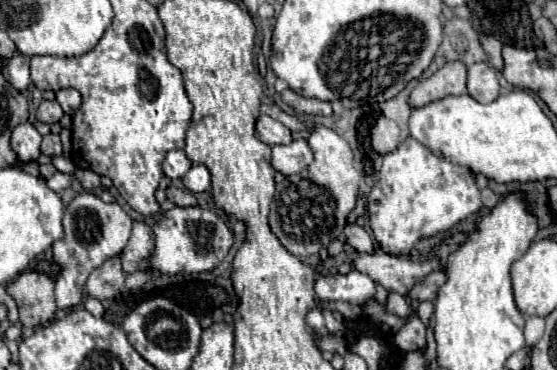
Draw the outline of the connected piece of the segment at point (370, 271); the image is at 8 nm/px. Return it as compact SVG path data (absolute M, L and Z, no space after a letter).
M382 250L372 254L354 252L350 254L350 264L354 270L370 276L374 282L384 286L386 290L394 290L398 294L406 294L414 284L422 282L430 272L438 270L438 262L418 264L414 260L402 256L390 256Z

